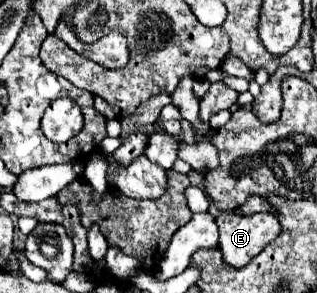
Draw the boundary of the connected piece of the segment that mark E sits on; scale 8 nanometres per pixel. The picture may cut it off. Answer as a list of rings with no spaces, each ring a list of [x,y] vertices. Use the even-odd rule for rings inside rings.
[[[224,211],[216,217],[216,225],[220,231],[218,249],[230,267],[246,265],[280,233],[278,219],[270,213],[238,217],[236,213]]]

